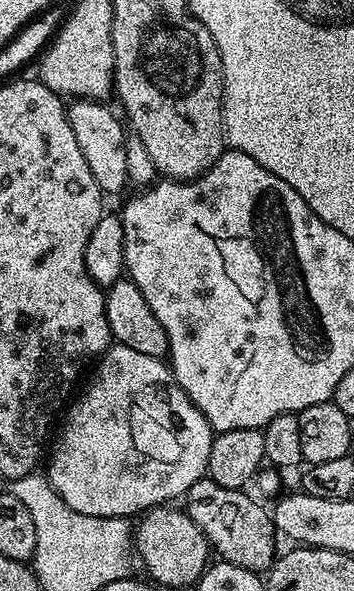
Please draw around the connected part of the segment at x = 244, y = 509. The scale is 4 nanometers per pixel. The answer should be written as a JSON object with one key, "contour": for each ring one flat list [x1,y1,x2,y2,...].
{"contour":[[209,475,202,477,186,492,184,512,204,531,211,550,221,560,236,567,250,569,256,574,269,570,276,560,274,537,276,530,271,510,249,497,249,492,220,487]]}

